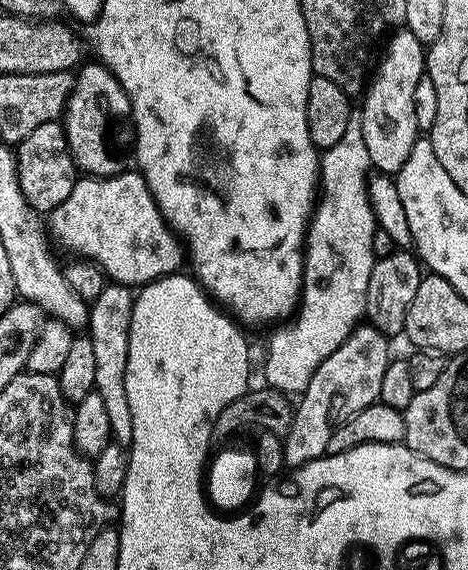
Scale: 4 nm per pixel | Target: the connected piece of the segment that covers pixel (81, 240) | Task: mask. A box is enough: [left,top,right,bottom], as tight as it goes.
[48,170,184,286]

